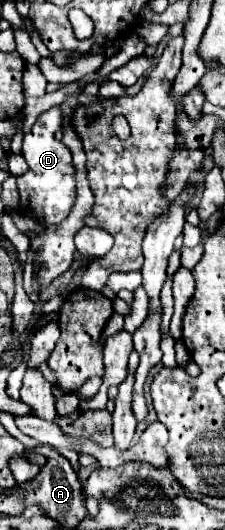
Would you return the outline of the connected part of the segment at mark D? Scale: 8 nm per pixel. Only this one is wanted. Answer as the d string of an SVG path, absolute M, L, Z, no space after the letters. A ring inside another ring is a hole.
M58 108L42 112L36 124L30 128L30 132L24 136L24 144L22 144L22 156L28 162L28 172L16 178L16 186L20 192L20 212L34 220L40 220L42 226L60 224L72 210L76 198L72 152L64 142L52 136L52 132L56 130L58 130ZM36 186L44 186L44 188L38 190L36 194Z

